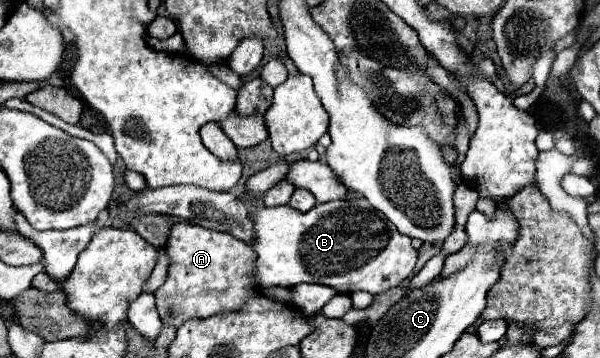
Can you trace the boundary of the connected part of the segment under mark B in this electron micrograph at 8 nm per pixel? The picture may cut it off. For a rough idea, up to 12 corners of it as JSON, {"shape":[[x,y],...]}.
{"shape":[[365,197],[259,207],[259,289],[345,295],[417,263]]}

